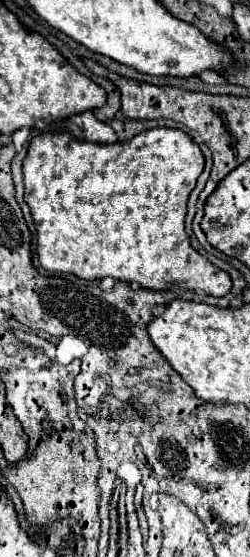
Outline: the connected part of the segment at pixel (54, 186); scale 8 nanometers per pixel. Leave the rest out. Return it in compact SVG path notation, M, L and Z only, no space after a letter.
M154 127L148 129L130 141L124 143L112 143L112 145L100 145L100 143L88 143L88 141L78 141L70 137L68 133L64 135L42 135L32 139L28 155L24 159L24 199L32 211L36 231L38 231L38 259L40 265L48 271L60 271L60 273L72 273L80 279L94 281L94 279L104 279L104 277L114 277L116 281L124 283L138 283L142 289L156 289L156 291L166 291L170 285L178 285L186 291L202 291L206 295L214 297L224 297L230 289L230 275L218 267L214 267L210 261L206 261L200 253L196 253L188 241L188 235L184 231L184 217L186 217L186 201L190 197L190 191L196 185L196 179L200 177L204 169L204 155L200 147L180 129L168 129L168 127Z

